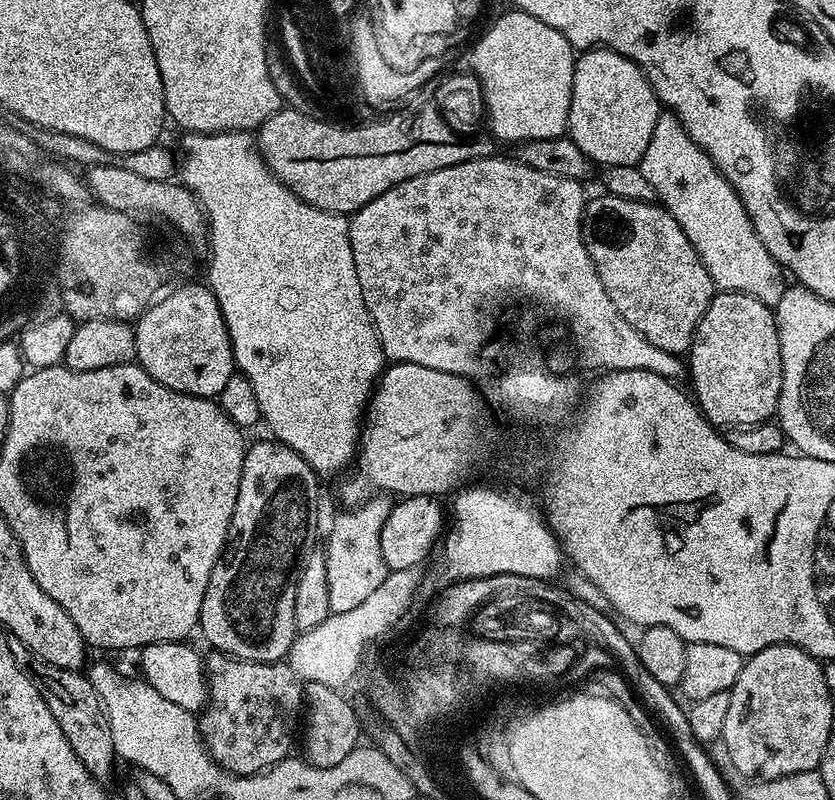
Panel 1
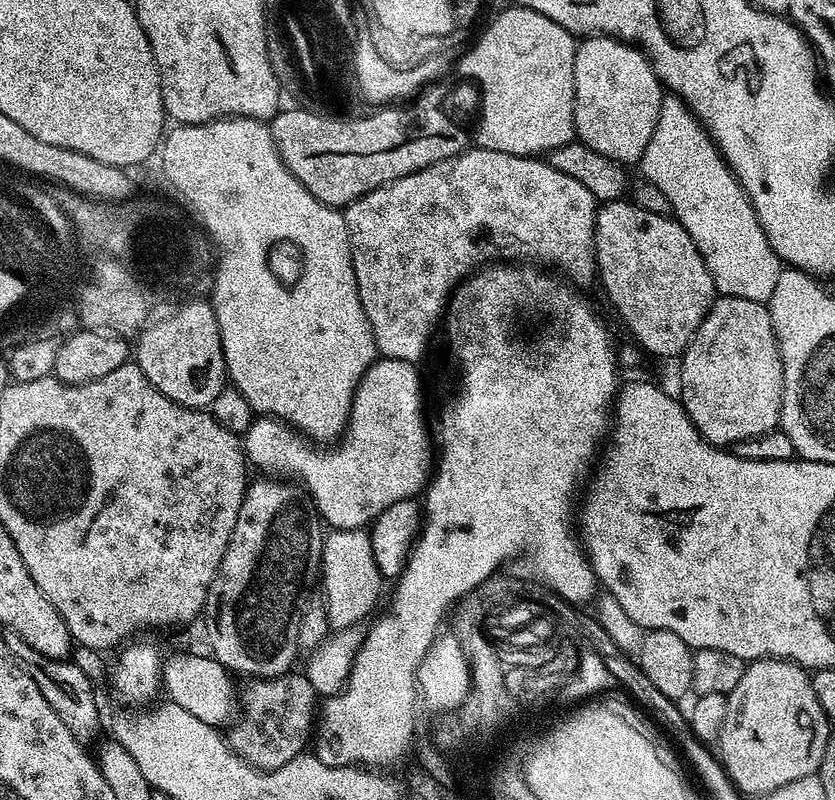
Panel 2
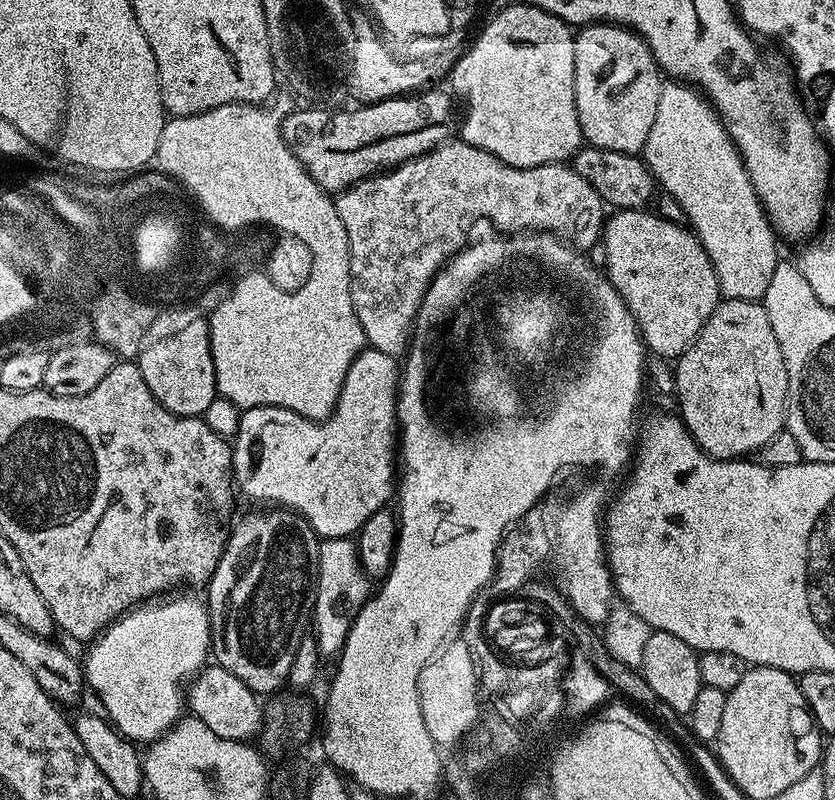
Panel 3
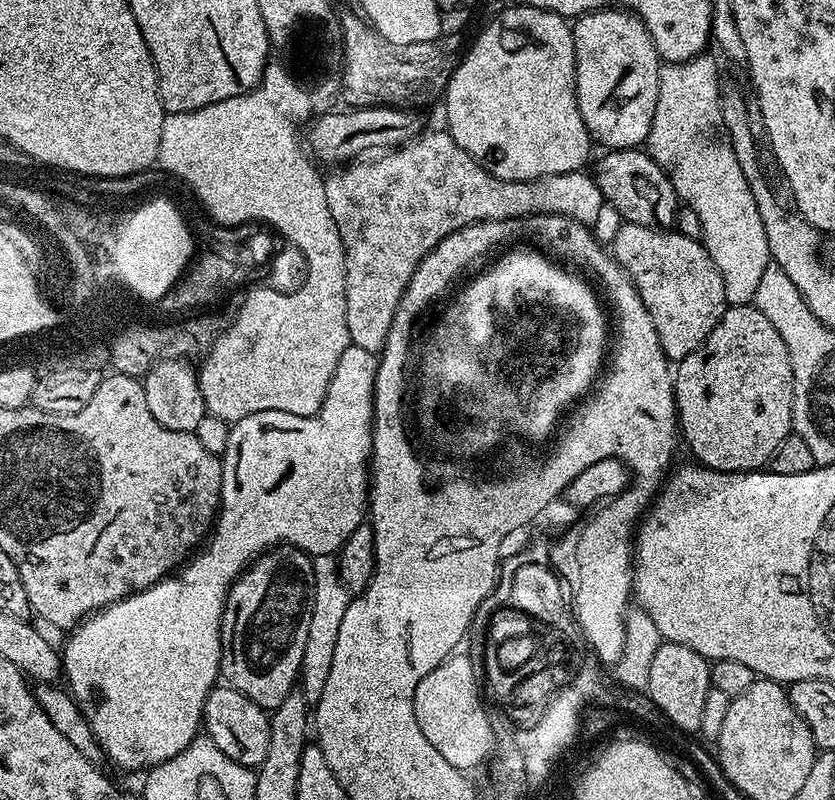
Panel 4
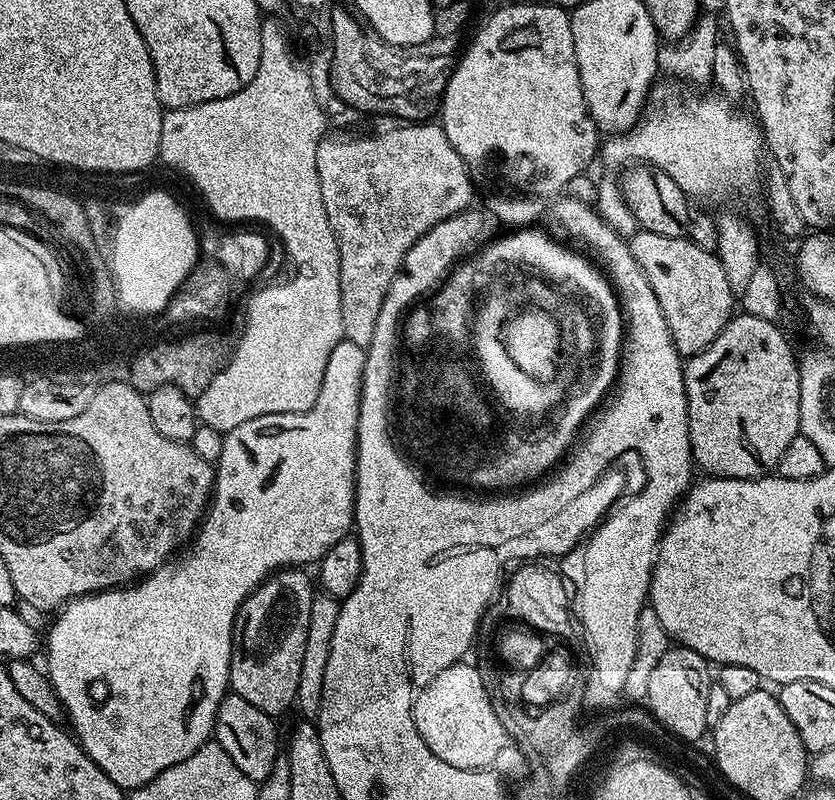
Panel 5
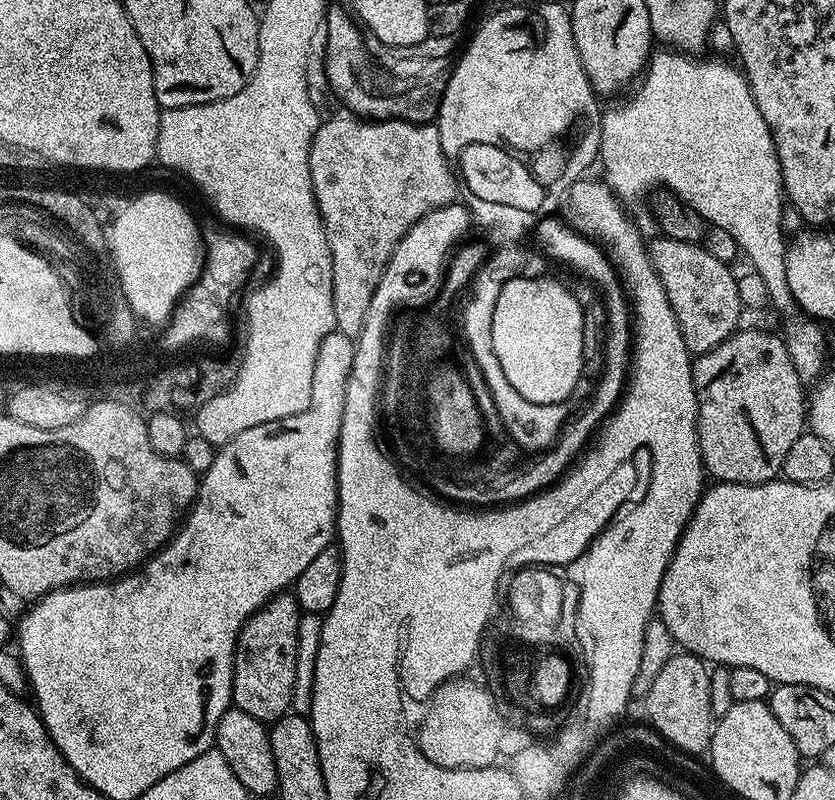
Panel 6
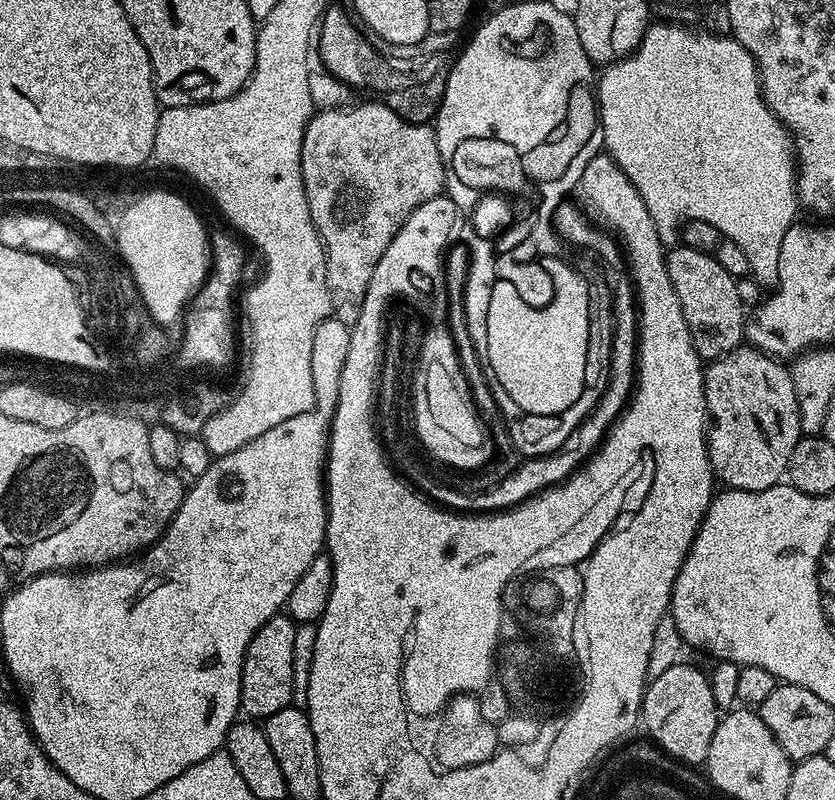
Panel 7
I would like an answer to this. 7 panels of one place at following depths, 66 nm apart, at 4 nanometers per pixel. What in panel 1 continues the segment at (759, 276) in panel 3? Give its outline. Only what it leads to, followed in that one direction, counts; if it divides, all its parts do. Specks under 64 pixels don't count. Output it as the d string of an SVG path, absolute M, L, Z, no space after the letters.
M661 111L638 167L642 178L654 188L657 201L682 226L682 234L694 246L719 291L750 294L750 298L769 306L782 299L786 287L784 269L758 238L738 194L671 111Z

